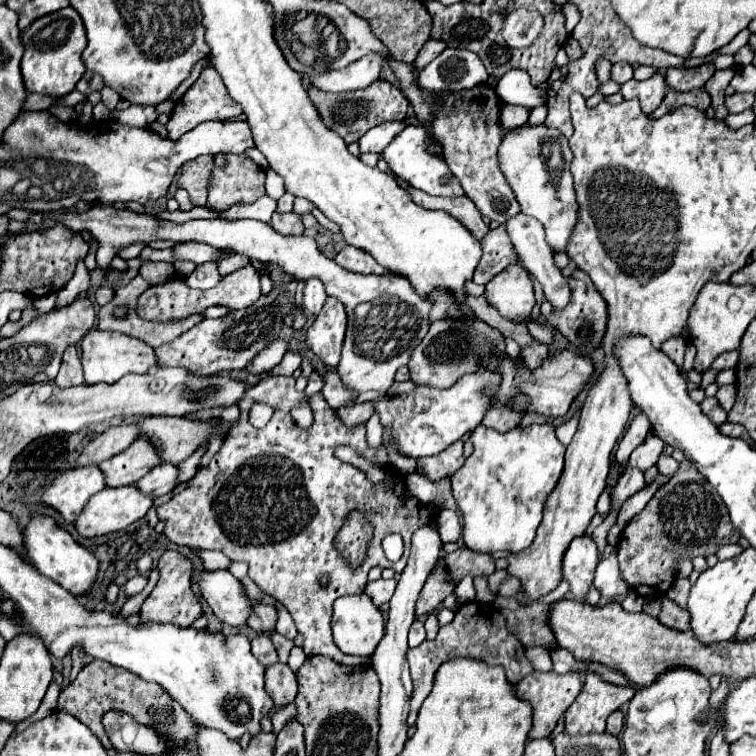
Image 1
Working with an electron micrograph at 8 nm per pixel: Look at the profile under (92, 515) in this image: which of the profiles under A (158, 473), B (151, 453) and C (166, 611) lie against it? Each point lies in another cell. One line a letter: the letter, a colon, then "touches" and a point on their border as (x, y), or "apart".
A: touches (143, 493)
B: touches (120, 486)
C: apart

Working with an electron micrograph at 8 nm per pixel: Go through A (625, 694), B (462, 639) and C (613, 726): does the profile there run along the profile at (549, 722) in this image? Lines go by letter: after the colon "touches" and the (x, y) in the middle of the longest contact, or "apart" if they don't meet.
A: touches (573, 700)
B: touches (523, 678)
C: apart

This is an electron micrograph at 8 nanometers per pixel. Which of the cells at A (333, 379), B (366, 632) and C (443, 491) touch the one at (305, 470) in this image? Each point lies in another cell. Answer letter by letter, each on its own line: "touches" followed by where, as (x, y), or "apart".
A: touches (326, 401)
B: touches (332, 631)
C: touches (414, 494)

